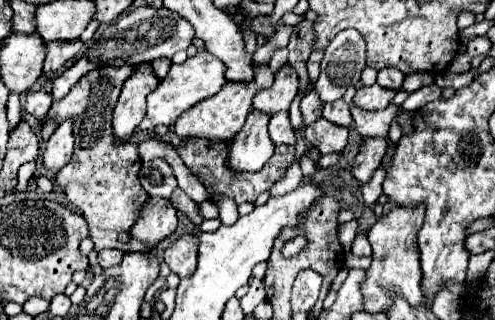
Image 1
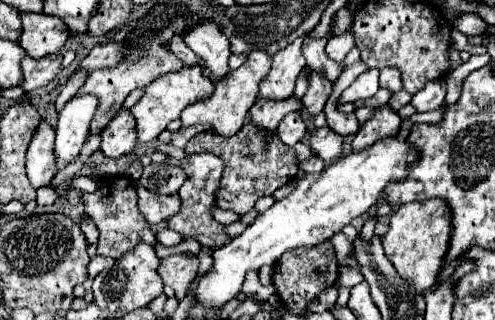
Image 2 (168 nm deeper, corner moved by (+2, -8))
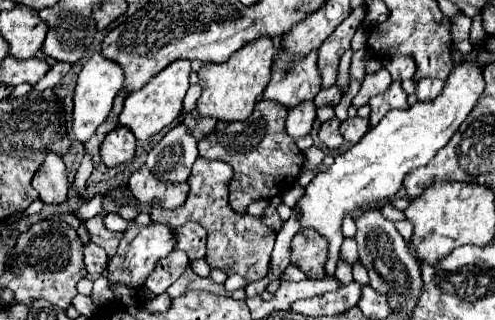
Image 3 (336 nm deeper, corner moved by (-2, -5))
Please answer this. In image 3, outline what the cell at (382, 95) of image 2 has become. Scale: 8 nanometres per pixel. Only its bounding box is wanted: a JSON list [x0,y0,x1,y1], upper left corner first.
[353,69,391,107]

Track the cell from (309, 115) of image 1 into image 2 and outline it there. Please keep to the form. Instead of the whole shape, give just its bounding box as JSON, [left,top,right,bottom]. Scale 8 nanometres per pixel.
[301,72,333,116]

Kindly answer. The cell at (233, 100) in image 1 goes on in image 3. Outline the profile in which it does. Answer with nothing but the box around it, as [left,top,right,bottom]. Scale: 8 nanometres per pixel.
[197,37,273,121]

